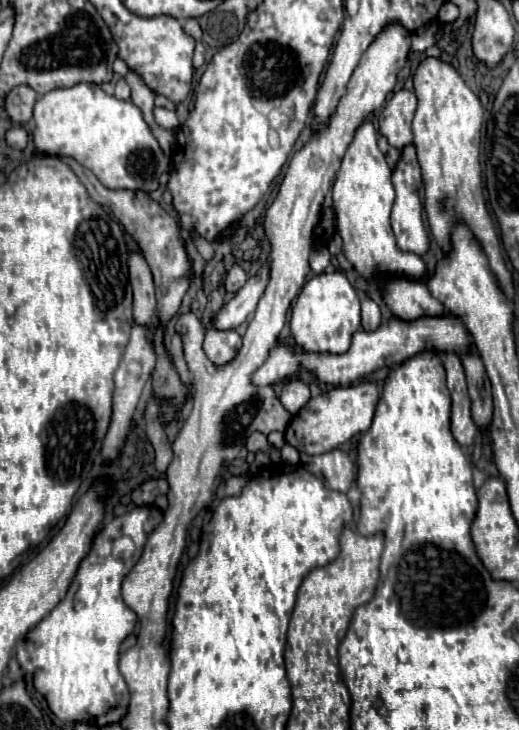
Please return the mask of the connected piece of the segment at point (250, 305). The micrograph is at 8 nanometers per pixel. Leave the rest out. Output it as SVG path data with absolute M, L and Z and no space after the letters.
M262 266L262 270L254 276L248 278L248 282L244 284L244 288L230 300L226 302L220 312L216 314L214 320L214 328L218 330L232 330L238 328L242 322L246 322L248 318L252 318L258 300L262 298L266 286L270 280L270 268Z

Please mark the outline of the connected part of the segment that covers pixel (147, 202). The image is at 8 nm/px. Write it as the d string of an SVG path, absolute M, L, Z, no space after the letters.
M56 156L56 158L74 170L74 174L84 182L84 186L88 186L88 194L92 194L92 200L102 204L102 206L108 206L112 210L112 214L124 224L128 234L138 242L138 248L154 274L156 318L158 318L158 324L162 328L166 328L168 322L178 314L182 300L192 284L192 278L194 278L194 264L190 262L190 256L188 256L184 244L180 242L176 220L158 202L154 202L146 192L110 190L110 188L102 186L100 180L88 168L84 168L80 162L76 162L74 158L66 158L66 156Z

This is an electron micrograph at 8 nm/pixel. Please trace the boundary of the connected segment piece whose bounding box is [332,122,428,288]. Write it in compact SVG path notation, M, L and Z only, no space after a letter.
M364 122L346 150L340 172L334 182L332 198L336 208L336 222L340 220L340 236L346 244L346 258L352 262L356 272L368 282L382 286L384 280L392 278L408 278L416 282L428 280L428 270L424 260L414 252L404 252L398 248L392 226L390 226L390 210L396 198L392 186L392 168L388 166L384 154L376 144L376 130L370 122Z

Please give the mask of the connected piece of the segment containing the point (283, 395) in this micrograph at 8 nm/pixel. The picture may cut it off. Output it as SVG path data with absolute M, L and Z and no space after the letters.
M300 378L288 380L280 392L280 402L290 414L296 414L308 400L310 400L310 388Z

